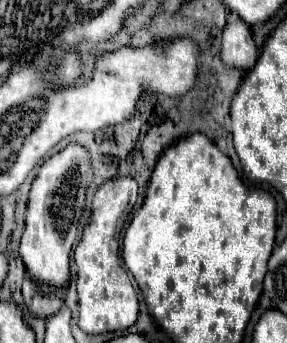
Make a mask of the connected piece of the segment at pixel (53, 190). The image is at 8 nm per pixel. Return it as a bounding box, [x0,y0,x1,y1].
[20,144,94,286]

